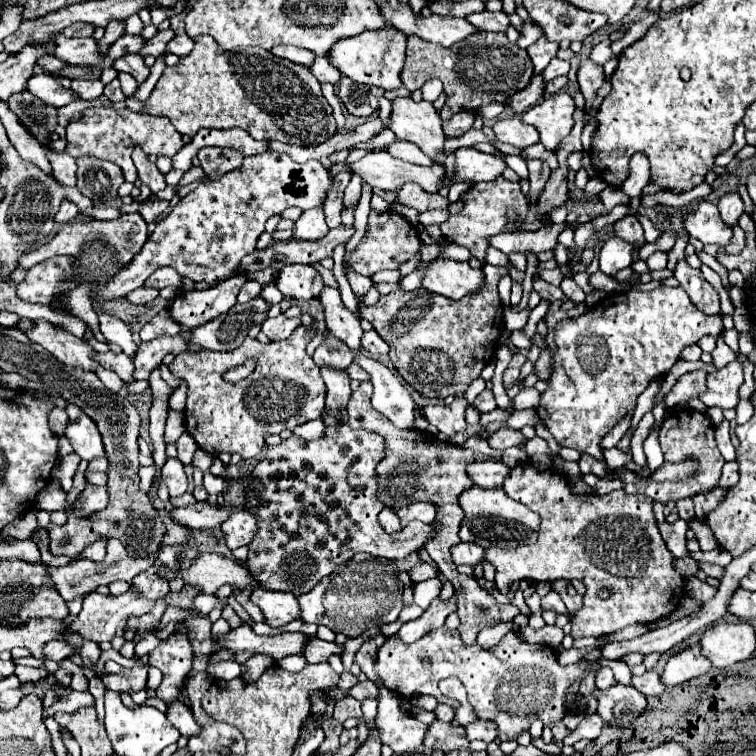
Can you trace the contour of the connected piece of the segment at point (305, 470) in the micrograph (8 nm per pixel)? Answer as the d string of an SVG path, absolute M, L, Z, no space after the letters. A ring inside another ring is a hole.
M347 423L341 427L325 427L325 435L321 439L305 441L301 437L289 437L281 441L281 445L267 447L259 459L259 463L239 477L241 485L245 487L247 495L255 495L259 499L257 511L253 513L257 517L257 533L253 541L249 543L249 555L247 555L247 569L255 579L259 579L259 585L269 591L291 591L293 595L301 595L311 591L323 577L331 575L331 571L339 565L351 559L357 553L369 553L373 557L383 559L403 559L413 551L419 551L425 541L433 535L433 525L417 523L413 527L403 527L403 533L389 535L379 523L378 514L384 508L384 504L377 499L377 475L375 467L385 455L385 439L373 431L367 429L351 429ZM289 555L307 555L313 559L313 565L309 565L309 577L303 575L303 581L291 581L287 579L287 557Z

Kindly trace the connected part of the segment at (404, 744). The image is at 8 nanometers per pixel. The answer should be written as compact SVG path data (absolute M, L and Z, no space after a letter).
M379 687L377 725L381 741L389 745L395 751L395 755L415 753L423 745L423 735L428 726L417 721L413 715L403 713L399 705L399 697L393 691Z

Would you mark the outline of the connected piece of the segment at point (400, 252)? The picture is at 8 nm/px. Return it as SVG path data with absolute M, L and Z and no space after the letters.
M385 211L385 213L369 213L369 223L367 223L367 233L363 241L357 245L355 251L345 255L345 263L359 275L371 277L383 269L399 269L401 263L407 259L415 257L415 253L421 253L421 261L431 261L441 255L439 245L421 245L417 237L417 229L409 229L409 221L401 217L395 211Z

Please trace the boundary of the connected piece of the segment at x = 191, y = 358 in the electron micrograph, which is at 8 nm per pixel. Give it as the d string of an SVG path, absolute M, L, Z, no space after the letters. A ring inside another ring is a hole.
M313 323L311 331L301 325L289 339L269 345L247 337L235 351L221 353L203 349L199 353L177 355L167 367L175 377L187 381L185 427L199 449L209 455L239 453L243 459L251 459L259 455L267 435L279 435L283 429L295 429L311 419L319 419L325 403L325 387L319 367L305 351L315 333L317 323ZM251 357L257 357L257 369L247 379L239 383L227 383L223 379L227 369Z

